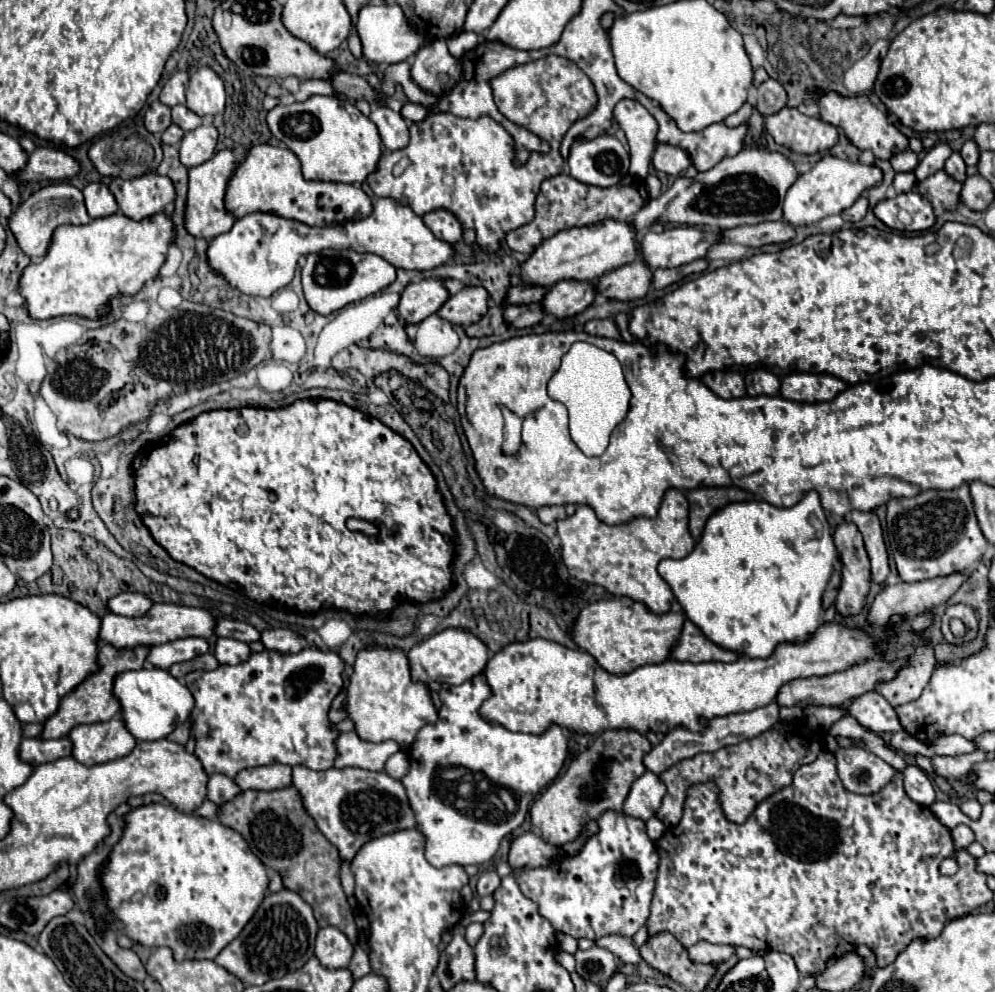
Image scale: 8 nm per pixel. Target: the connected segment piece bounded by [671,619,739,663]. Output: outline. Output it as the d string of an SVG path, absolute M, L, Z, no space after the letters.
M687 619L681 631L681 639L677 647L671 651L671 657L677 661L703 663L703 661L737 661L739 653L715 645L703 635L703 631L695 623Z

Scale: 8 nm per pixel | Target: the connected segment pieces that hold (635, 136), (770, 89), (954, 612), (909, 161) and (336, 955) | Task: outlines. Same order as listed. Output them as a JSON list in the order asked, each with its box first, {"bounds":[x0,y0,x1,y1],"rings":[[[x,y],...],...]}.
[{"bounds":[615,99,657,177],"rings":[[[621,99],[615,105],[615,121],[627,135],[631,155],[629,173],[637,177],[647,177],[657,135],[655,117],[639,101]]]},{"bounds":[757,79,787,117],"rings":[[[767,79],[765,83],[761,83],[757,91],[759,91],[757,111],[763,117],[781,111],[785,107],[785,103],[787,103],[787,93],[785,93],[785,89],[775,79]]]},{"bounds":[941,603,977,643],"rings":[[[957,603],[957,605],[951,605],[945,609],[945,615],[943,615],[943,625],[941,625],[941,631],[943,631],[943,637],[949,641],[949,643],[959,643],[957,637],[953,637],[951,629],[949,629],[949,619],[951,617],[959,617],[965,627],[967,627],[967,633],[965,633],[965,639],[973,639],[977,635],[977,615],[975,611],[969,607],[969,605],[963,605],[963,603]]]},{"bounds":[891,149,917,171],"rings":[[[905,149],[905,151],[901,151],[901,153],[895,153],[891,159],[891,167],[895,169],[895,171],[913,171],[915,167],[917,167],[917,155],[911,151],[911,149]]]},{"bounds":[315,927,353,969],"rings":[[[323,927],[317,933],[315,957],[327,969],[341,969],[341,967],[349,965],[349,961],[353,957],[353,945],[339,929]]]}]

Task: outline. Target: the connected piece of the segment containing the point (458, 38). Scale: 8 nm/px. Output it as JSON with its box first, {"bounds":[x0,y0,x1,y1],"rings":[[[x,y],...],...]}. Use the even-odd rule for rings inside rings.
{"bounds":[447,31,485,57],"rings":[[[461,31],[453,37],[447,39],[447,47],[449,47],[449,53],[453,57],[463,57],[467,51],[475,49],[479,43],[483,43],[485,37],[479,35],[479,33],[469,33],[469,31]]]}

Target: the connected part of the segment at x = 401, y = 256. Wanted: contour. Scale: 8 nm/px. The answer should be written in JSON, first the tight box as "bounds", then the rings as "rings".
{"bounds":[207,197,453,297],"rings":[[[381,197],[375,201],[375,209],[367,219],[347,221],[335,227],[309,227],[301,221],[263,211],[249,213],[237,219],[231,231],[209,239],[207,265],[209,271],[221,275],[241,293],[271,297],[275,291],[291,283],[297,257],[323,249],[353,249],[357,253],[375,253],[393,267],[419,271],[445,265],[453,257],[451,245],[433,237],[419,215],[395,199]]]}

